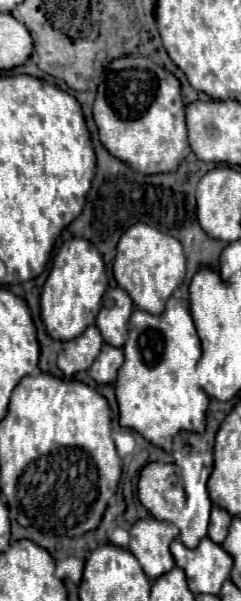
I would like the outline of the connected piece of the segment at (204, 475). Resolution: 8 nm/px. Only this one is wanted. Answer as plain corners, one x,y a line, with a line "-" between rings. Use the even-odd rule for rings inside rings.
184,452
182,460
174,464
146,464
146,468
142,468
142,476
138,476
138,500
156,520
166,520
176,524
186,548
196,548
198,540
206,536
210,508
212,508
206,490
206,480
210,476
210,470
202,470
198,478
190,480
184,478
186,474
184,464
188,462
188,456
190,454

